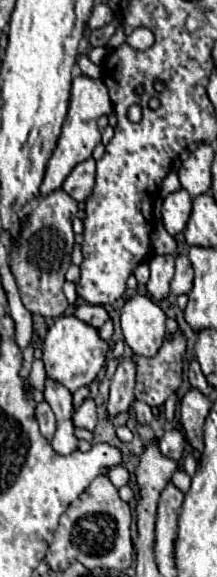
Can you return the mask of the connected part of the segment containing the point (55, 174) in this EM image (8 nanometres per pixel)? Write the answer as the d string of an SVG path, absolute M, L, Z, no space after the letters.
M76 75L72 81L72 91L70 91L70 103L68 103L68 117L64 121L64 129L60 131L60 141L56 143L56 149L48 161L48 169L44 173L44 181L40 185L38 197L46 197L52 191L60 189L68 173L88 159L94 151L94 147L102 139L102 131L108 127L108 115L114 111L112 101L108 97L108 89L102 83L102 79L88 79L84 75Z

